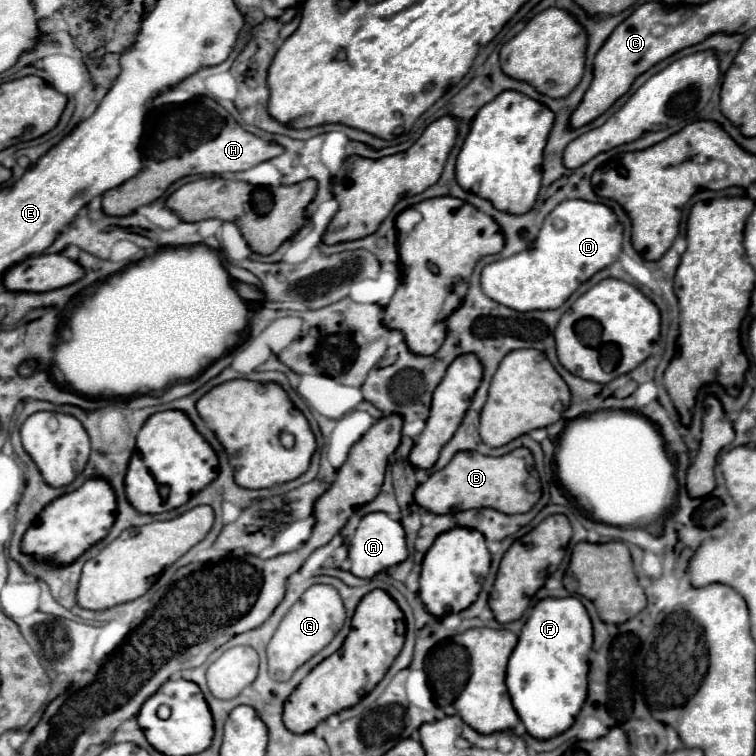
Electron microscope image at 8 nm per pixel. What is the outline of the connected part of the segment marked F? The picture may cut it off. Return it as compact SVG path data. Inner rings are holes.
M565 597L565 599L541 599L527 619L519 643L511 653L509 665L507 665L507 689L513 699L513 707L523 721L527 733L535 739L551 739L567 731L585 697L587 697L587 673L589 673L588 655L593 645L593 627L583 603L577 597Z

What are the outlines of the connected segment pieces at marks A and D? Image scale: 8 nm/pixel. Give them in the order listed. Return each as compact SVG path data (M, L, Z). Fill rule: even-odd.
M369 513L359 521L355 535L347 543L351 573L363 579L371 579L377 573L401 563L407 559L407 545L405 545L405 531L399 521L391 519L387 513Z
M581 199L563 201L547 215L539 237L529 249L489 263L481 271L483 293L515 311L557 309L581 283L621 255L621 239L623 227L609 207Z

